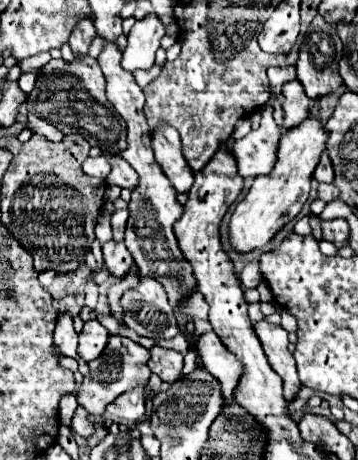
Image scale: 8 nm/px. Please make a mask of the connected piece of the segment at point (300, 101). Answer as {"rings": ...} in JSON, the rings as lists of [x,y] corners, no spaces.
{"rings":[[[298,79],[286,81],[282,85],[282,95],[284,95],[282,109],[284,109],[284,115],[286,115],[284,117],[284,129],[290,129],[290,127],[296,127],[298,123],[302,123],[308,117],[308,111],[312,107],[312,99],[306,97],[302,83]]]}

